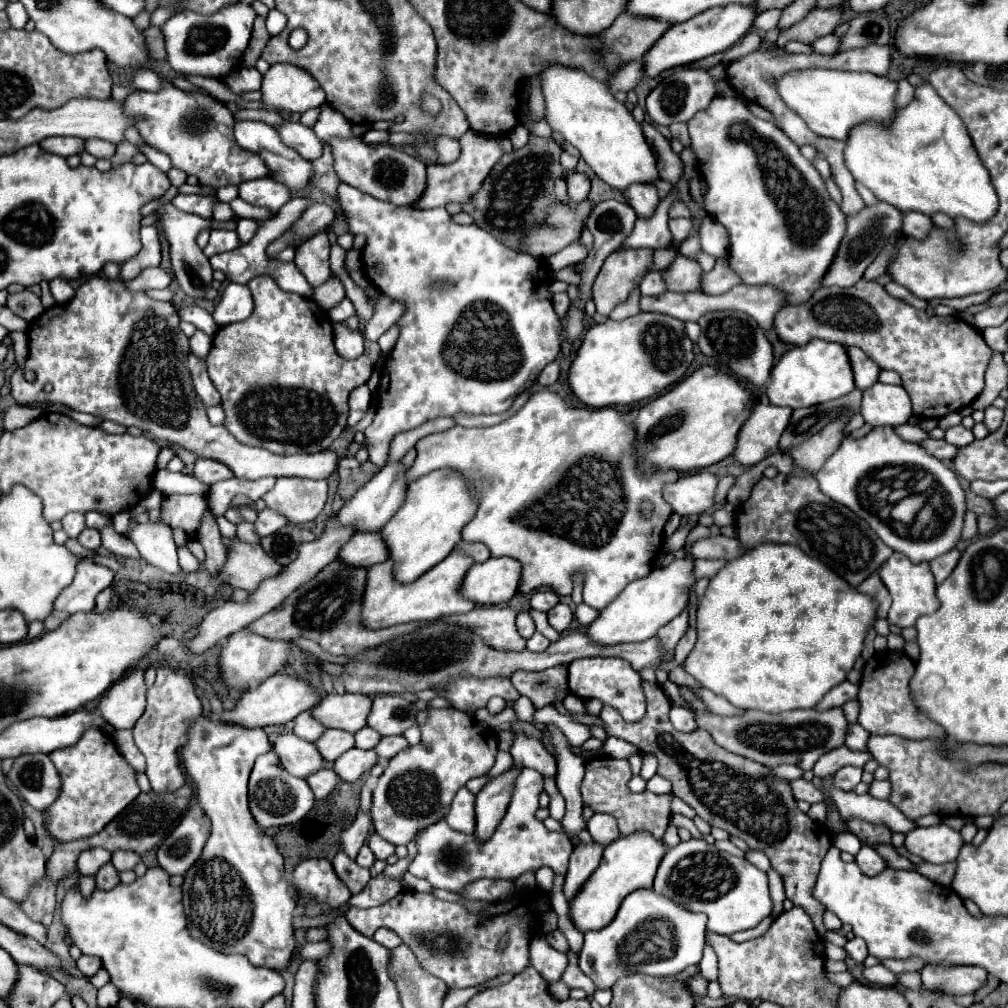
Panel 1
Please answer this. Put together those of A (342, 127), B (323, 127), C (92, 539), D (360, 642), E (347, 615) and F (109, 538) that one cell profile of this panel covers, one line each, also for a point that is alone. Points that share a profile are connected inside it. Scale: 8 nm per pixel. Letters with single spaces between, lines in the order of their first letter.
A B
C
D E
F

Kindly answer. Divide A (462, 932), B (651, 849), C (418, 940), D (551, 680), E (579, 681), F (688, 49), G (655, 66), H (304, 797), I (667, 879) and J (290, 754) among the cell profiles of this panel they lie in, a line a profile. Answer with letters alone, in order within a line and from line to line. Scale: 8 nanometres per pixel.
A C
B
D
E
F G
H
I
J

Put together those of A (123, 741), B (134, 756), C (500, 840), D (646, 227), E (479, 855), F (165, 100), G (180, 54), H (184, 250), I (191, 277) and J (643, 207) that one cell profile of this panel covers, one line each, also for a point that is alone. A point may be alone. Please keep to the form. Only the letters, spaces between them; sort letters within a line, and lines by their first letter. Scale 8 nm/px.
A B
C E
D
F
G
H I
J

